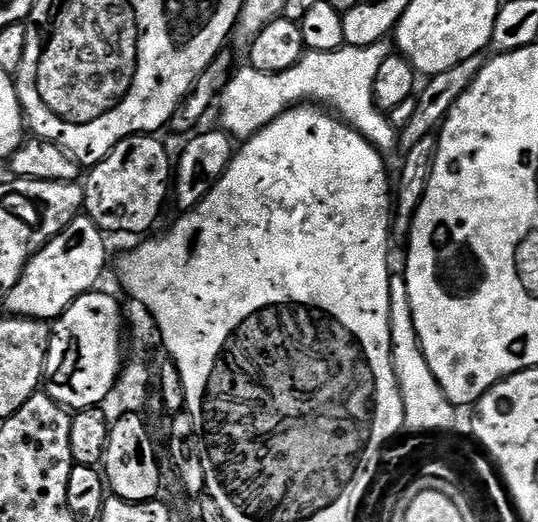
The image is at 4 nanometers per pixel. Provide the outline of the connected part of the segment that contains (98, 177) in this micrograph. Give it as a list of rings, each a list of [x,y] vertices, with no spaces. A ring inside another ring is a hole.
[[[135,134],[118,145],[99,162],[91,167],[83,179],[84,208],[83,213],[98,224],[105,235],[112,234],[144,234],[147,235],[152,225],[160,218],[164,210],[164,201],[170,198],[170,183],[174,178],[174,162],[168,159],[168,150],[159,142],[156,134]]]

